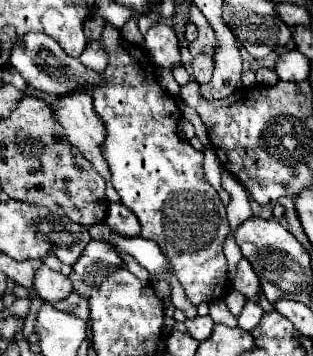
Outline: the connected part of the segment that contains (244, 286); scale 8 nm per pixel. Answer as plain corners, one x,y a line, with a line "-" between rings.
240,259
238,263
238,269
236,269
236,281
234,281
234,289
240,291
246,299
258,303
260,301
260,293
262,293
262,287
260,287
260,281
258,281
258,275
254,273
252,265
248,259

